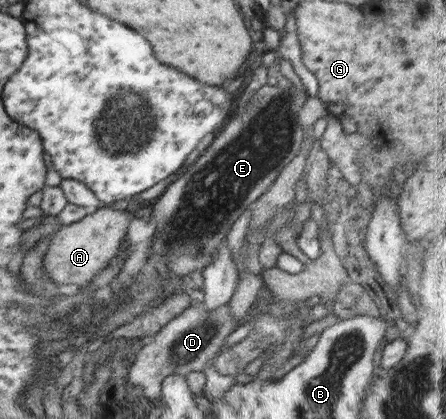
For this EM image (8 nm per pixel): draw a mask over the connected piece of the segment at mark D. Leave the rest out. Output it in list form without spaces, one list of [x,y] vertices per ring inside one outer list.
[[[204,303],[186,307],[147,340],[129,370],[128,382],[132,382],[140,394],[156,403],[161,394],[161,383],[167,376],[185,376],[192,371],[203,371],[206,363],[218,356],[222,344],[238,326],[228,303],[211,311],[204,307]]]

